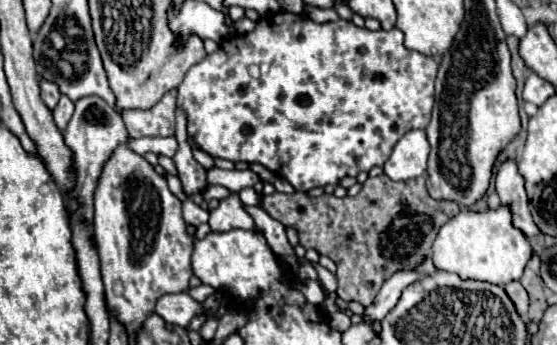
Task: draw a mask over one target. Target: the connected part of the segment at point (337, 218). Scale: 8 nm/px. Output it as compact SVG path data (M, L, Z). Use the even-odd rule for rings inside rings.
M381 174L377 178L367 178L361 192L353 198L351 196L337 198L333 194L323 194L319 198L311 198L305 192L293 192L293 194L275 192L271 196L265 196L261 206L281 224L297 228L299 244L303 248L315 248L319 254L329 256L337 264L337 280L339 280L337 296L343 302L355 300L363 306L371 306L377 292L381 290L383 282L397 270L415 266L419 262L419 256L429 254L439 228L459 212L459 206L455 202L431 198L427 192L425 180L427 180L425 176L419 176L419 178L411 178L411 180L393 182L391 178Z

